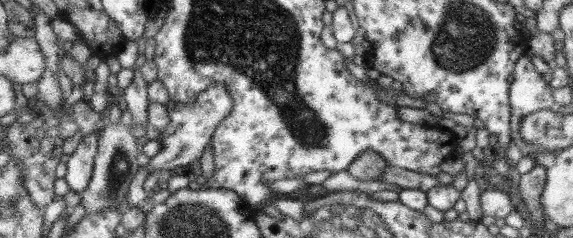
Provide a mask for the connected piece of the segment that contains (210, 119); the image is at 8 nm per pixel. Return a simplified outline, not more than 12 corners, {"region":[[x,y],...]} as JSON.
{"region":[[215,82],[193,103],[170,99],[160,151],[139,168],[125,200],[148,200],[158,170],[192,168],[229,115],[233,98]]}

